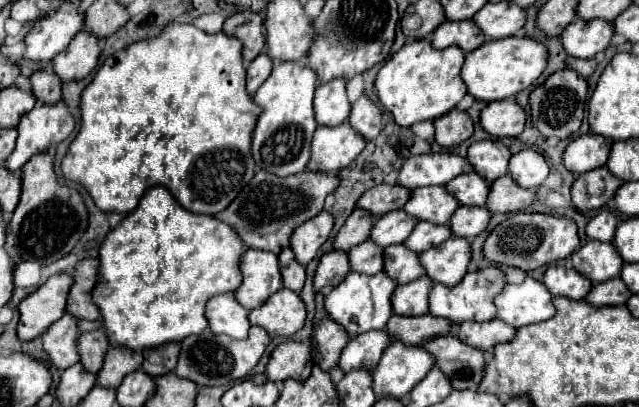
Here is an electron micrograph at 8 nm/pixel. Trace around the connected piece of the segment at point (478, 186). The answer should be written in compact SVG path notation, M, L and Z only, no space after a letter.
M471 171L451 179L451 183L445 187L453 197L459 199L461 205L485 205L491 183L487 183L487 179L481 179L479 173Z

